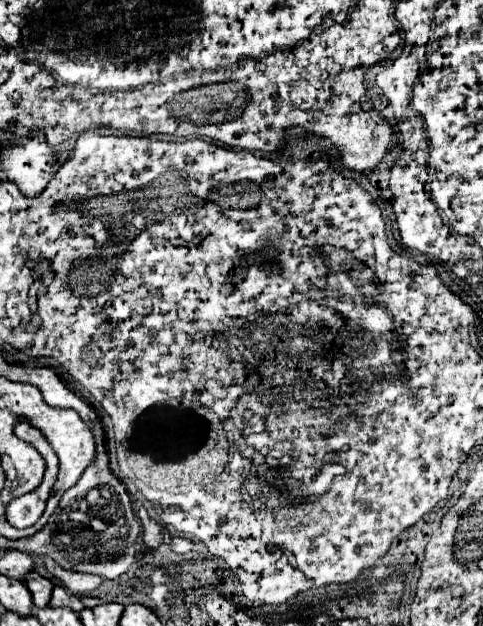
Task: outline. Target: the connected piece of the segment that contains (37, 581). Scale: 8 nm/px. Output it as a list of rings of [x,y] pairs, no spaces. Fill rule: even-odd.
[[[31,572],[31,574],[27,574],[27,578],[23,578],[23,584],[25,584],[27,590],[31,592],[33,604],[35,604],[37,608],[45,608],[47,602],[49,602],[49,598],[51,598],[53,582],[47,580],[47,578],[43,578],[43,576],[39,576],[37,572]]]

